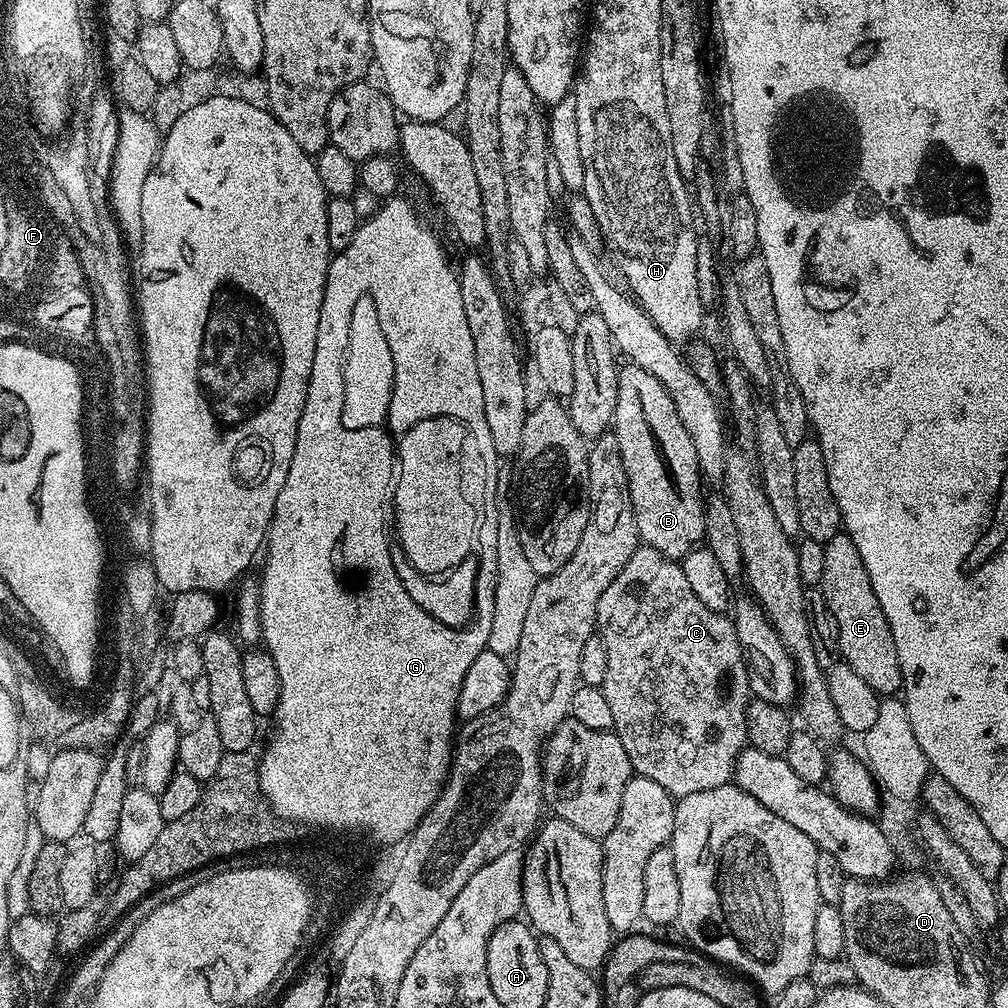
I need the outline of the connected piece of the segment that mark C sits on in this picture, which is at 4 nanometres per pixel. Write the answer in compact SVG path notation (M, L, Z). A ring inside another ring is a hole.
M640 546L634 554L630 554L626 566L622 566L614 582L610 582L606 590L602 590L602 598L598 598L596 611L596 632L602 638L602 642L606 642L606 678L602 687L606 694L606 702L610 702L610 714L614 714L611 731L615 732L622 742L626 754L630 754L633 773L658 782L658 786L662 786L662 790L669 792L673 798L698 794L698 790L714 790L714 786L729 783L736 771L736 759L748 744L746 706L750 699L748 661L744 658L744 647L738 642L735 623L725 613L710 610L710 606L698 599L694 590L690 590L690 582L686 582L686 574L680 569L677 561L662 555L658 550Z

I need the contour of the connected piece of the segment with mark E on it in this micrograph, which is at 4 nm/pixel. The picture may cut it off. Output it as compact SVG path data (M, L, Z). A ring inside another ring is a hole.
M841 530L824 545L824 561L820 563L818 572L821 575L818 591L824 595L826 606L836 624L841 661L848 664L850 670L855 670L877 696L895 697L901 691L904 679L898 662L898 650L894 646L894 634L890 634L890 622L886 622L886 614L882 614L882 606L878 606L874 586L870 586L870 574L866 574L866 566L862 566L862 554L858 554L858 546L854 546L847 532Z

